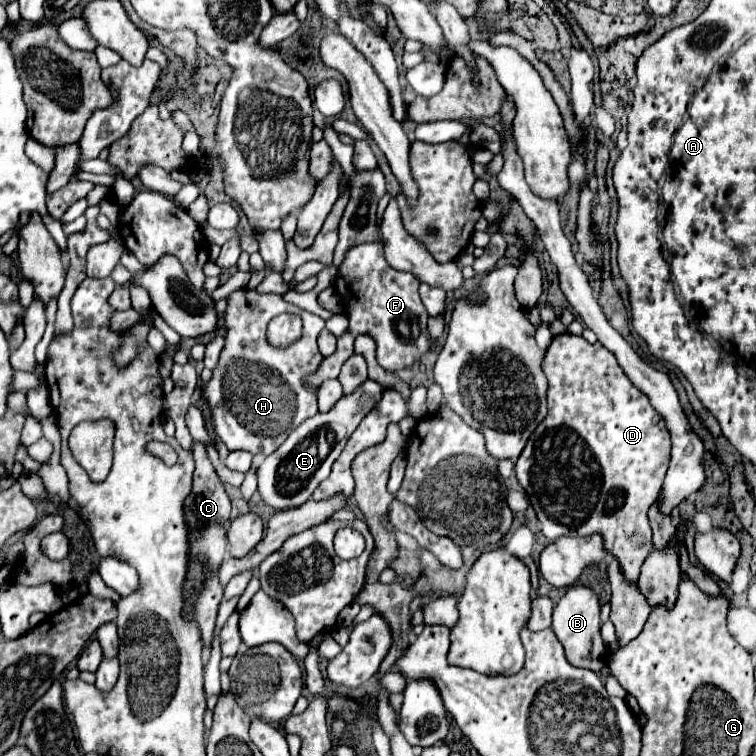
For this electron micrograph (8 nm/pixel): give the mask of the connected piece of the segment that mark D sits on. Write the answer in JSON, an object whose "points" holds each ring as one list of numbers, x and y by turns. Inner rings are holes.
{"points":[[573,334,555,336,547,348,543,370,549,380,549,414,535,428,517,460,517,480,537,512,541,532,549,540,599,532,609,554,615,554,623,566,625,578,635,582,641,564,653,546,647,510,651,502,657,500,657,492,661,490,667,472,671,454,669,430,649,398,637,386,627,382,627,376,619,370,619,362,615,362,615,354,611,354,601,342,589,344,583,336]]}

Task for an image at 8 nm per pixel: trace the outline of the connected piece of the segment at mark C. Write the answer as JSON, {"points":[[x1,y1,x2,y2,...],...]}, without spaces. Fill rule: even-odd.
{"points":[[193,442,191,454,195,458,195,474,193,474,193,490,187,496,185,504,185,514,187,514,187,524,191,528,191,562,189,562,189,572,187,580,183,586,185,598,187,598,187,608,185,614,195,618,199,622,203,642,205,646,211,644,213,638,213,628,215,628,215,618,217,618,217,608,223,598,223,588,217,578,219,562,227,554,227,542,225,542,225,524,231,514,231,502,225,492,225,486,221,484,207,450,201,442]]}

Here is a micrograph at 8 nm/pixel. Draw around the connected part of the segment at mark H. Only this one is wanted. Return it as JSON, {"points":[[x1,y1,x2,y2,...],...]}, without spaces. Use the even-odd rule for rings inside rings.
{"points":[[235,290,231,296,227,296,227,310,223,312,223,326,225,326,225,346,221,350,219,362,213,368,213,376,209,382,201,386,201,396,207,400,209,406,209,418,215,434,221,438,221,442,229,450,247,450,251,454,263,454,269,456,275,452,287,436,307,418,317,414,317,394,309,390,303,382,307,374,315,374,319,370,319,362,323,360,317,336,325,328,325,322,293,304,283,302,279,294,259,294,257,290],[281,312,295,312,303,318,303,338,289,346,287,350,273,350,265,338,265,330,271,318,275,318]]}

